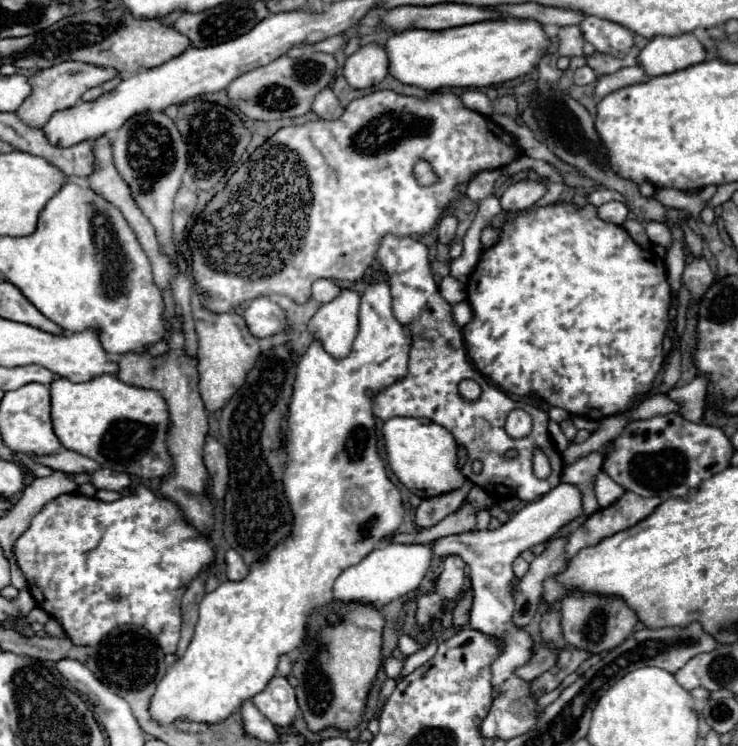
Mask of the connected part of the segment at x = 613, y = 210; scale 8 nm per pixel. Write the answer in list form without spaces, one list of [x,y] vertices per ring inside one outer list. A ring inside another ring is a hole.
[[[613,200],[613,202],[603,204],[603,206],[597,210],[597,214],[601,216],[601,220],[613,222],[613,224],[623,224],[623,222],[627,220],[627,216],[629,216],[629,208],[627,208],[623,202]]]

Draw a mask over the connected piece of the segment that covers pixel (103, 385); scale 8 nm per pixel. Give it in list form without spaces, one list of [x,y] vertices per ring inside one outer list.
[[[113,374],[85,384],[57,378],[51,382],[51,418],[53,430],[65,448],[89,456],[105,468],[141,480],[163,478],[173,472],[173,456],[167,448],[171,420],[165,398],[157,390],[125,384]]]

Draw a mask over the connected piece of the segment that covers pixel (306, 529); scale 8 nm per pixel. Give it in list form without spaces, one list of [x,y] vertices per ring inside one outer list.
[[[377,280],[371,282],[363,296],[361,296],[361,310],[359,310],[359,332],[357,338],[353,340],[353,348],[349,352],[349,356],[345,358],[335,358],[329,352],[325,352],[321,340],[313,338],[307,352],[299,358],[297,364],[297,378],[293,384],[293,396],[291,396],[291,404],[289,404],[289,438],[287,438],[287,452],[289,452],[289,468],[285,468],[285,496],[293,508],[295,520],[293,520],[293,532],[289,536],[289,540],[285,540],[285,544],[281,544],[281,548],[275,548],[265,562],[257,562],[249,568],[249,576],[241,582],[223,582],[217,586],[217,590],[205,594],[205,598],[199,604],[199,622],[195,626],[195,634],[191,644],[187,646],[185,654],[167,668],[165,676],[161,678],[161,682],[157,684],[157,690],[151,698],[149,704],[149,714],[151,720],[155,720],[159,726],[173,726],[175,722],[183,720],[183,722],[203,722],[203,724],[221,724],[223,720],[227,720],[231,714],[235,714],[241,704],[245,700],[251,700],[255,694],[263,692],[269,684],[269,680],[275,676],[277,672],[277,664],[279,658],[283,654],[291,654],[295,648],[301,646],[303,636],[305,636],[305,624],[307,624],[307,612],[327,604],[333,598],[333,584],[335,580],[341,576],[343,570],[347,570],[353,564],[359,564],[369,552],[373,552],[385,538],[393,536],[395,530],[399,528],[401,520],[403,520],[403,502],[401,502],[401,494],[397,490],[397,486],[387,478],[385,466],[379,458],[377,452],[377,438],[375,438],[375,416],[371,414],[371,396],[381,392],[381,388],[393,384],[393,380],[401,380],[401,376],[405,376],[405,364],[407,364],[407,356],[409,356],[409,332],[405,332],[405,326],[401,326],[397,322],[397,318],[393,316],[393,298],[391,298],[391,286],[385,280]]]

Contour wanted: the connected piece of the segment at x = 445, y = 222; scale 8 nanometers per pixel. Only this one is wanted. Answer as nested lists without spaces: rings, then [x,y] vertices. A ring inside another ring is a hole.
[[[445,214],[445,216],[439,220],[439,226],[437,226],[439,242],[449,244],[451,238],[455,236],[455,230],[457,230],[457,218],[455,218],[453,214]]]

